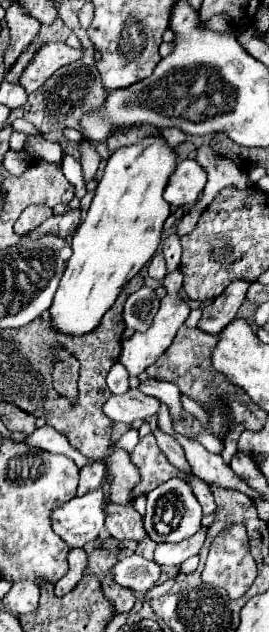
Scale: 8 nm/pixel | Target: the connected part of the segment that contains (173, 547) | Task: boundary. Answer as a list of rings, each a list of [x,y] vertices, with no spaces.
[[[198,530],[192,538],[182,540],[178,544],[158,544],[154,550],[154,562],[158,566],[178,566],[190,556],[198,554],[206,538],[206,530]]]

